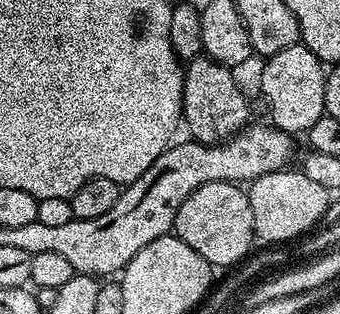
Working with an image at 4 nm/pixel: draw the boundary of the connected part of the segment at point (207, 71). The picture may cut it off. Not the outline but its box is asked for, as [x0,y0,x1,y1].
[183,56,248,142]

